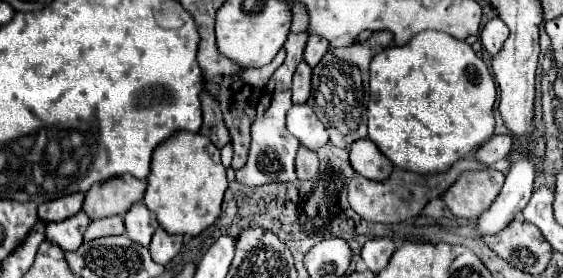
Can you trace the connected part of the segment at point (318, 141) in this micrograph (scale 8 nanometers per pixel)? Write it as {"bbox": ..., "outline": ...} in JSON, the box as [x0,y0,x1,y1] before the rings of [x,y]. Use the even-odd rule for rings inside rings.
{"bbox":[287,105,329,151],"outline":[[[293,105],[287,113],[287,129],[299,139],[299,143],[311,151],[317,151],[329,141],[325,125],[317,119],[309,105]]]}

